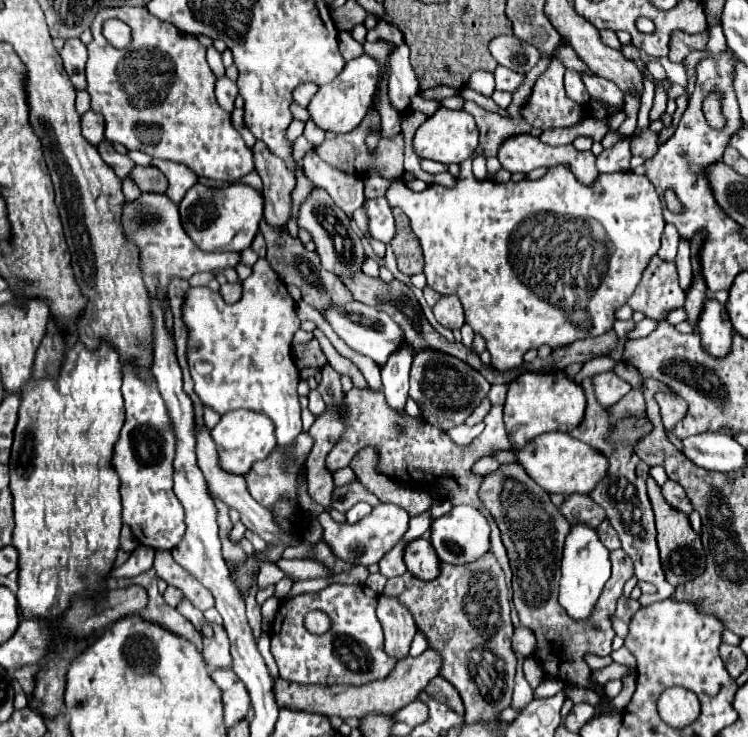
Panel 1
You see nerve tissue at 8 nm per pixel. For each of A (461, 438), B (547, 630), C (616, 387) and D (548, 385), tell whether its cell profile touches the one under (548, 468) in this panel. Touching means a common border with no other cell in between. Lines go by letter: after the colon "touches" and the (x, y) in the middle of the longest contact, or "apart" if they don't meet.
A: apart
B: touches (532, 477)
C: apart
D: touches (539, 436)

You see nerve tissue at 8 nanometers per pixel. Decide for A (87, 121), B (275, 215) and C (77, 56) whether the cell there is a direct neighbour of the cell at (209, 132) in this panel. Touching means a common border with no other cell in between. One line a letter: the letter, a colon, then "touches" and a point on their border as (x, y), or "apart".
A: touches (103, 119)
B: touches (253, 158)
C: touches (85, 66)

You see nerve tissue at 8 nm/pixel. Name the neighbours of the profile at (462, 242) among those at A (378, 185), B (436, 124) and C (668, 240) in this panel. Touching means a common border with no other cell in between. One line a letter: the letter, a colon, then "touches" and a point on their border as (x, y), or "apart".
A: touches (390, 185)
B: touches (470, 157)
C: touches (661, 238)

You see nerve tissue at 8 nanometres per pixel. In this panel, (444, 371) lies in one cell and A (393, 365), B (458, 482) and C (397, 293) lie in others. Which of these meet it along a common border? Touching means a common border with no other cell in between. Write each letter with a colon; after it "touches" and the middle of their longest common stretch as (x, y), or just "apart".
A: touches (412, 359)
B: touches (433, 423)
C: touches (451, 355)

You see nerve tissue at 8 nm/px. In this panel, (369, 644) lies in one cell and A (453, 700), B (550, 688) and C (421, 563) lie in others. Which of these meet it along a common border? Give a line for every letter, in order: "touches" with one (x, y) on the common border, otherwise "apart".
A: apart
B: apart
C: apart

